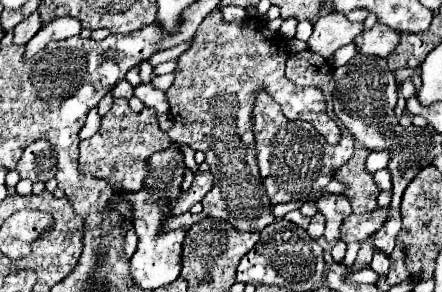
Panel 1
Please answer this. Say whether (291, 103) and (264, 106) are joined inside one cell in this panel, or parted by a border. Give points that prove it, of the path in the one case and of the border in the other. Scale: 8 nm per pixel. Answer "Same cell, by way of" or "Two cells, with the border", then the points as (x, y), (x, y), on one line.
Two cells, with the border (253, 132), (252, 110), (260, 90), (265, 90), (275, 102), (281, 105), (283, 114), (288, 120), (305, 121), (309, 125)

